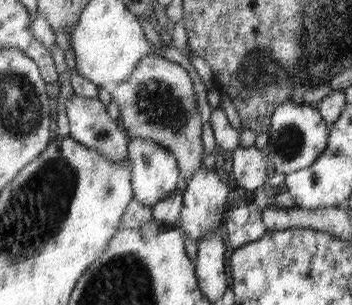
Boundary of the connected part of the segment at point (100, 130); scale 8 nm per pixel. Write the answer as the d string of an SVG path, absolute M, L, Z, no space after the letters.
M71 96L65 103L67 116L69 117L69 135L88 147L96 149L99 153L106 155L110 161L118 163L120 159L128 157L131 137L118 119L109 117L107 106L103 105L98 98Z

